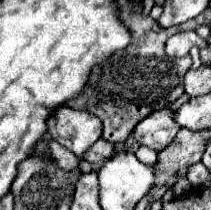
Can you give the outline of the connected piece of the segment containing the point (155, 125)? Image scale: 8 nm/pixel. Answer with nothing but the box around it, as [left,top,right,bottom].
[132,110,180,152]

